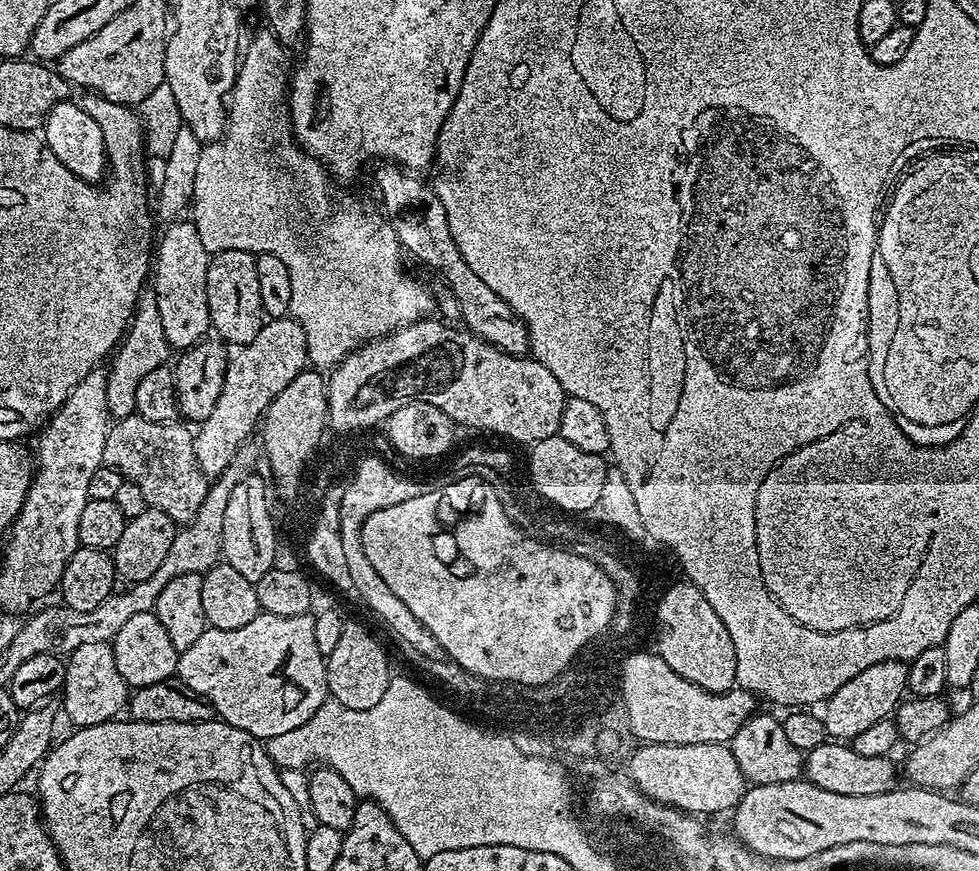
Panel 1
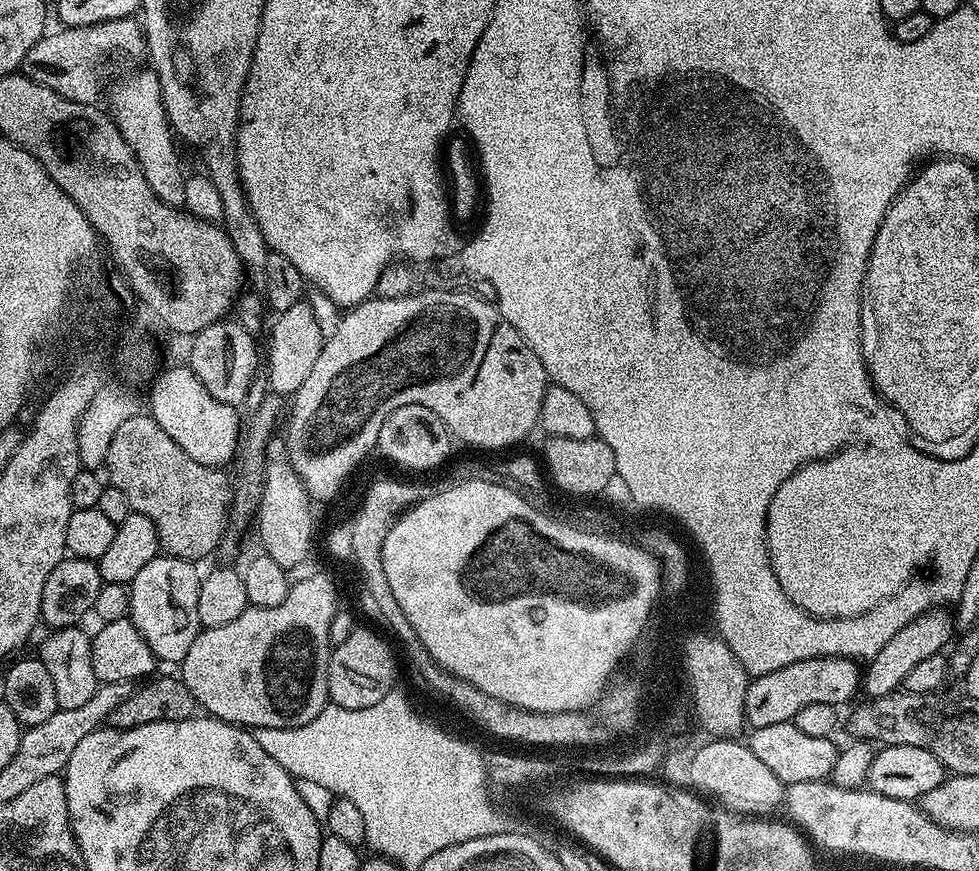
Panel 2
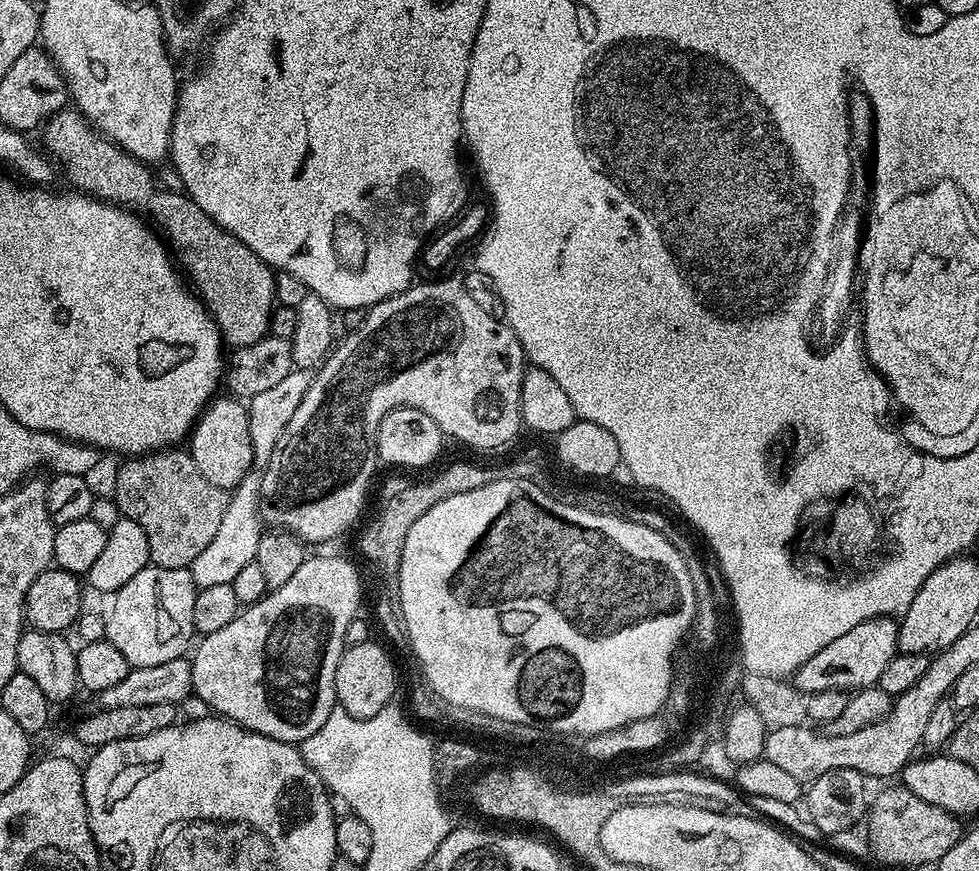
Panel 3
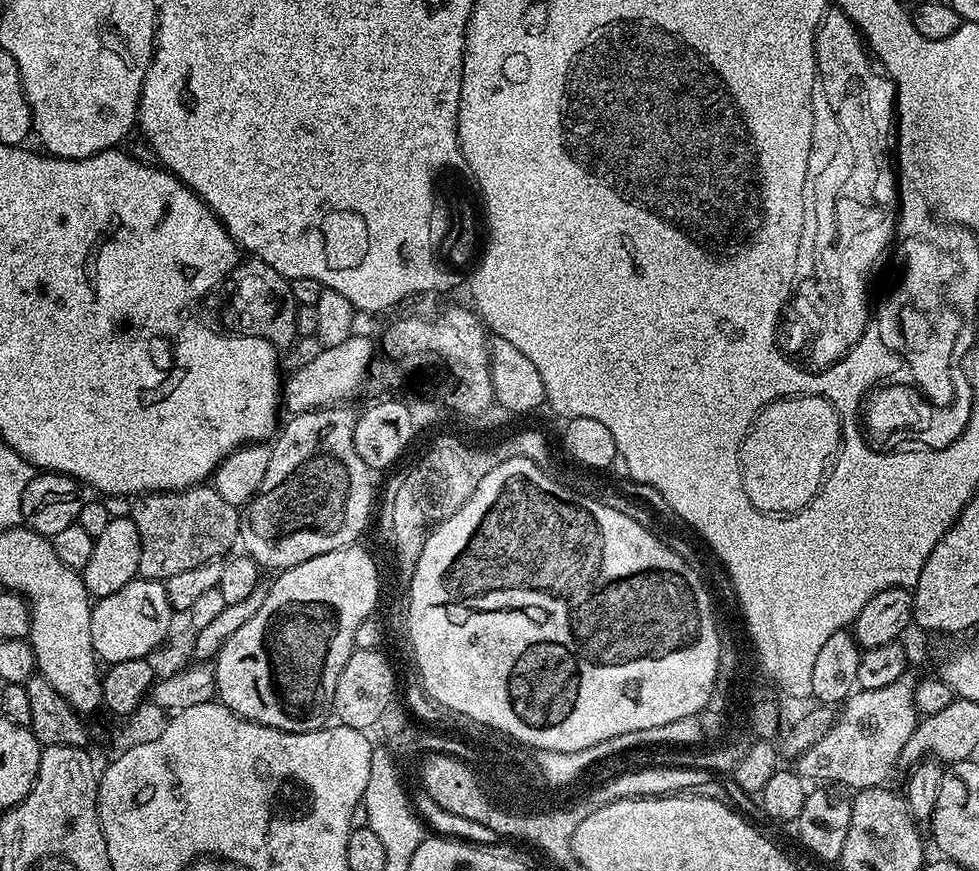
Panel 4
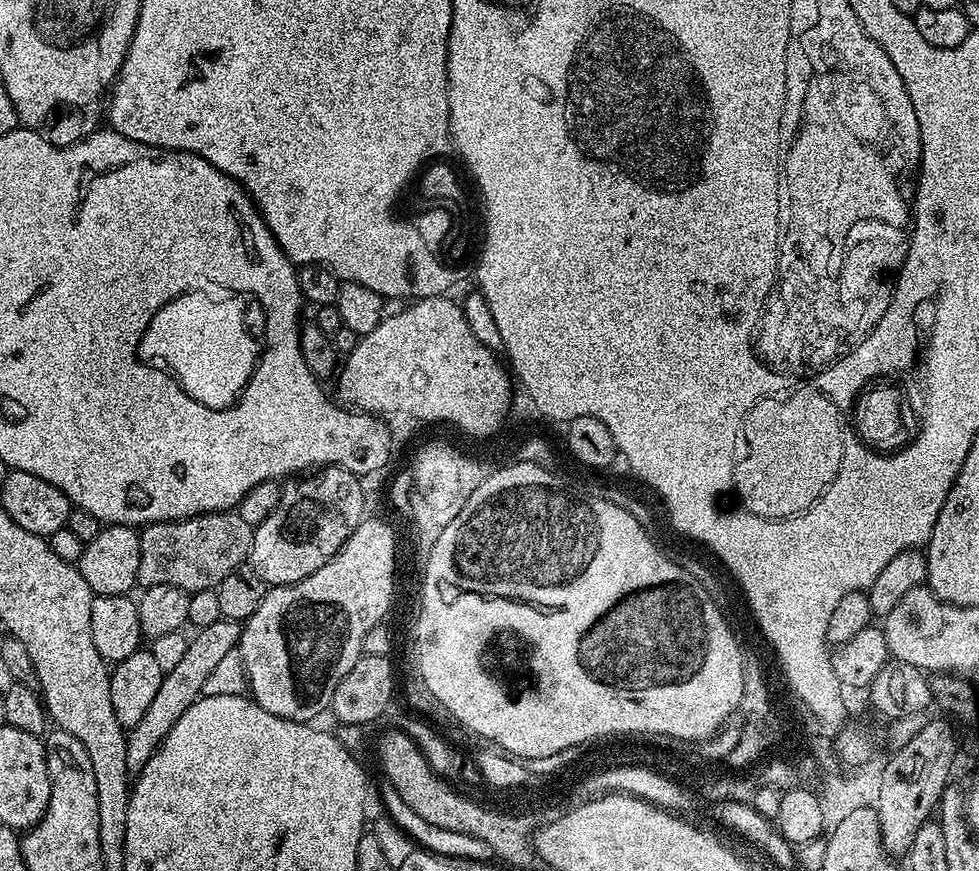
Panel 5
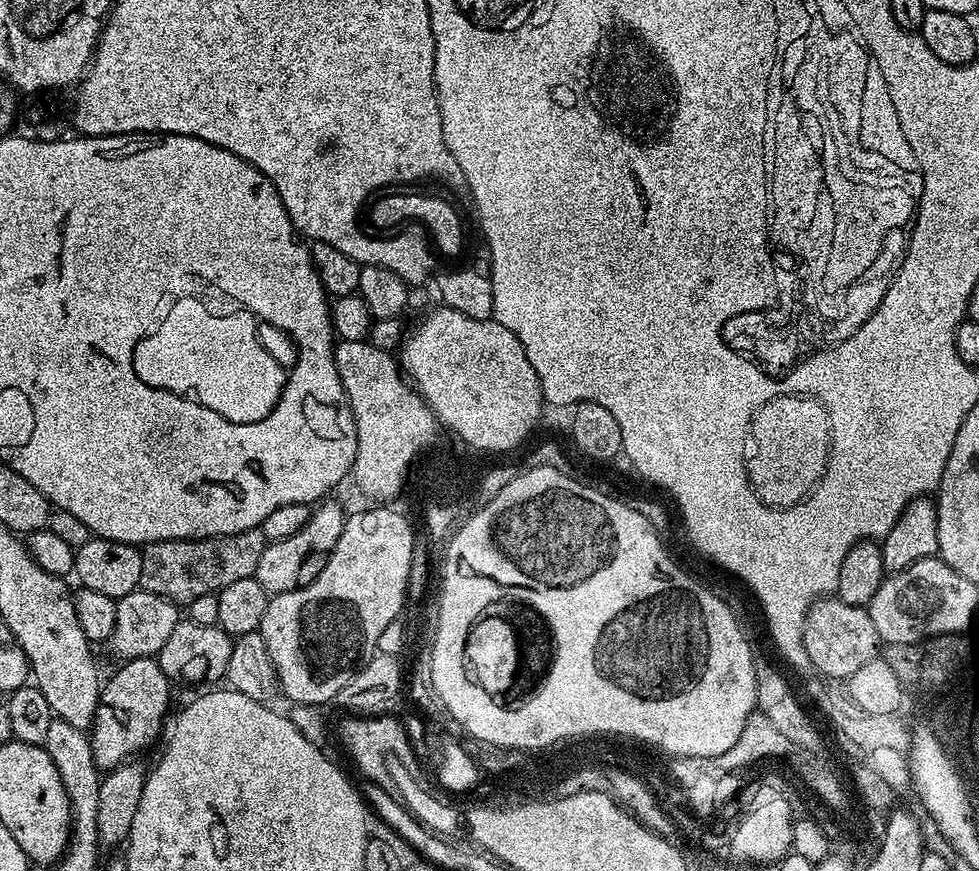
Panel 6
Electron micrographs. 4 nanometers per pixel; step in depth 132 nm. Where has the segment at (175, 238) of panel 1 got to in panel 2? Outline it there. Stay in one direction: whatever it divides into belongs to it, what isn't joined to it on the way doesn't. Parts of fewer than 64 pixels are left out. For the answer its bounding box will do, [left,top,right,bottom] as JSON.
[110,70,186,209]

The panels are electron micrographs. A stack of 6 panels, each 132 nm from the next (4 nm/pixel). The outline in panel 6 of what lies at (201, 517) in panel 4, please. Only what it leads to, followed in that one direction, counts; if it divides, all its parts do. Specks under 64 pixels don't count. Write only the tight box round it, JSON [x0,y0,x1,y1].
[140,528,270,606]

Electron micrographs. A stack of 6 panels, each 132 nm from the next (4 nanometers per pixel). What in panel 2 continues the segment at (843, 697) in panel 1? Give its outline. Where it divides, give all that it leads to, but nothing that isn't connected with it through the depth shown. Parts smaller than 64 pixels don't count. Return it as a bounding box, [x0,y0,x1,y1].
[862,610,954,697]

